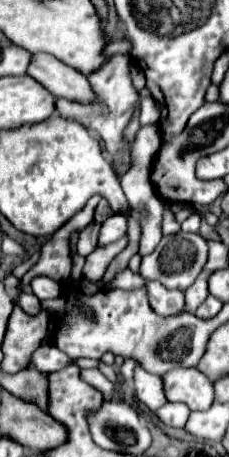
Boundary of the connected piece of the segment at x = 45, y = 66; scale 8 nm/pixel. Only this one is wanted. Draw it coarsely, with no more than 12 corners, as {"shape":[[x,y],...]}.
{"shape":[[49,53],[27,73],[55,97],[83,105],[97,99],[87,75]]}

